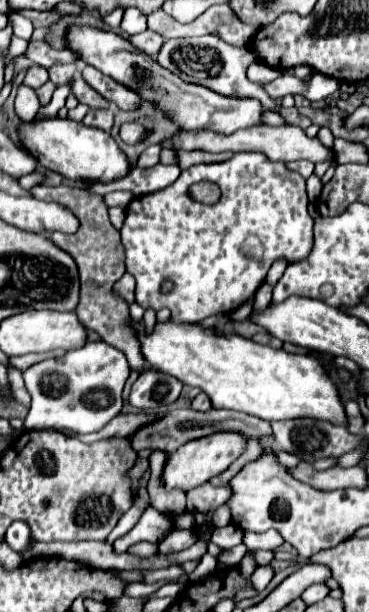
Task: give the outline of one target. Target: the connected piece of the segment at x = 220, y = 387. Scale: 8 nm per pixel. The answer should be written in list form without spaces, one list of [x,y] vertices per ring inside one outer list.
[[[132,320],[131,326],[138,333],[144,360],[152,368],[172,374],[180,382],[206,392],[214,408],[246,412],[268,422],[290,418],[318,418],[332,420],[332,424],[344,424],[344,428],[348,426],[338,388],[328,378],[316,356],[274,350],[234,332],[218,336],[212,328],[202,328],[198,324],[182,322],[180,330],[180,322],[178,326],[174,326],[174,320],[168,322],[172,322],[172,326],[158,322],[158,326],[154,326],[154,332],[146,332],[143,322]]]

